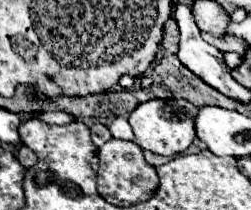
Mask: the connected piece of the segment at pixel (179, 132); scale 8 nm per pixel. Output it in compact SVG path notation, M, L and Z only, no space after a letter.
M152 99L146 103L140 103L128 117L132 131L134 131L134 143L142 149L148 149L158 155L176 155L184 153L190 143L196 137L194 131L194 119L198 115L198 109L184 101L184 99Z

